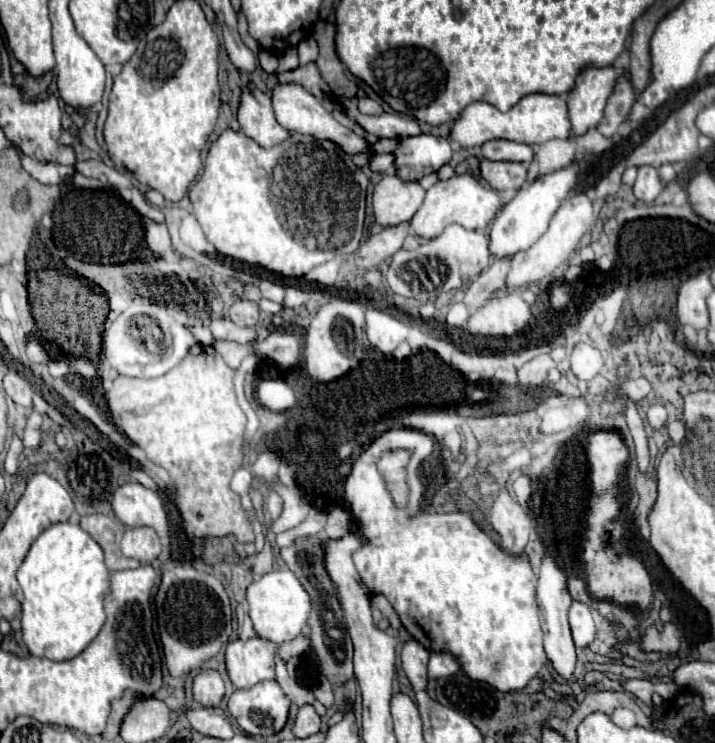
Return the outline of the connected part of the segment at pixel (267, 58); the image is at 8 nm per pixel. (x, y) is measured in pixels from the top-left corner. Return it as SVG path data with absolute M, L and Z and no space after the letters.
M261 51L261 53L259 53L259 63L261 63L261 69L263 69L267 75L275 75L275 73L277 73L279 63L277 63L277 59L275 59L273 55L269 55L267 51Z

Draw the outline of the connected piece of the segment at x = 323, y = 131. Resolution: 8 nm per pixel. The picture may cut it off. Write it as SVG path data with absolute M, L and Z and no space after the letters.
M277 83L271 89L271 99L273 99L273 111L275 111L275 119L281 127L289 129L289 131L297 131L303 135L311 135L315 139L329 139L337 145L341 145L341 149L349 155L353 153L361 153L367 149L367 141L363 141L361 137L357 137L351 129L343 127L339 121L335 121L335 117L331 113L327 113L323 109L323 105L301 85L297 83Z

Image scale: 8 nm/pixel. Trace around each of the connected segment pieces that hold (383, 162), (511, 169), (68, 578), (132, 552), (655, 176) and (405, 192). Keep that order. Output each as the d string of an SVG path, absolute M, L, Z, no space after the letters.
M375 155L371 159L371 169L373 171L379 171L379 173L391 169L391 165L393 165L393 157L391 155Z
M481 161L481 175L483 179L499 191L505 189L521 189L527 181L527 165L525 163L497 163L497 161Z
M67 521L67 523L55 523L51 527L57 529L45 529L35 539L25 561L17 571L17 581L23 589L23 617L21 617L23 643L27 645L29 653L35 657L67 661L77 657L99 635L101 627L105 625L103 599L107 591L109 571L105 569L101 547L91 539L89 533L79 529L77 523Z
M133 527L127 529L121 541L123 555L135 557L141 563L151 563L161 555L161 539L151 527Z
M651 165L639 167L639 175L633 185L633 193L639 201L653 203L659 197L659 193L663 191L663 187L665 187L665 183L661 181L659 171L655 167L651 167Z
M389 171L373 191L375 223L395 227L413 219L421 207L425 191L419 183L403 183Z

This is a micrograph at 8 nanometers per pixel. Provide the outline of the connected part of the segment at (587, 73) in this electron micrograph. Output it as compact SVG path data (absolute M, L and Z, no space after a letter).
M613 65L587 67L579 73L573 91L567 95L573 135L583 135L587 129L599 125L605 103L621 77L627 77L627 69Z

